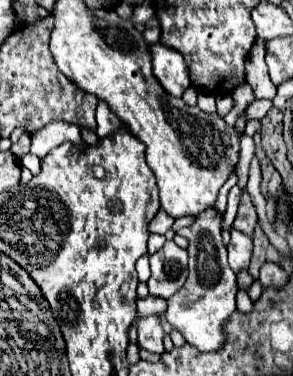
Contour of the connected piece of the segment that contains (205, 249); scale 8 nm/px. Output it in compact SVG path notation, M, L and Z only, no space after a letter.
M211 206L195 216L195 222L187 228L177 230L177 234L185 236L189 240L189 276L181 290L177 290L167 306L167 320L173 328L177 328L185 340L203 350L203 352L217 352L223 348L227 334L223 332L223 326L229 322L235 306L237 296L237 282L235 274L231 272L227 264L227 248L221 240L221 212Z

